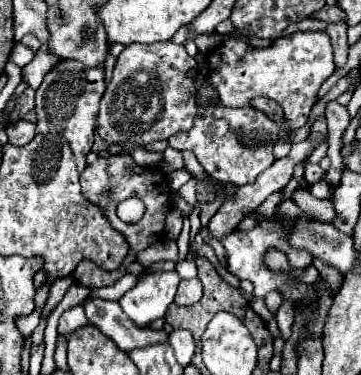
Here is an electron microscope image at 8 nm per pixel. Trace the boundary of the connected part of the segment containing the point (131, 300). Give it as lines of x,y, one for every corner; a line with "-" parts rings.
176,271
150,273
126,291
118,303
136,327
148,327
152,321
164,317
168,305
174,301
178,281

